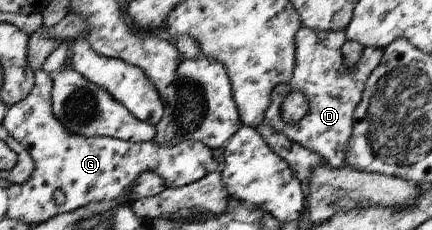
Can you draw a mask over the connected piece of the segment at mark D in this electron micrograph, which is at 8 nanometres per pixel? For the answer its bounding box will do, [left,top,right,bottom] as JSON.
[264,27,382,168]

